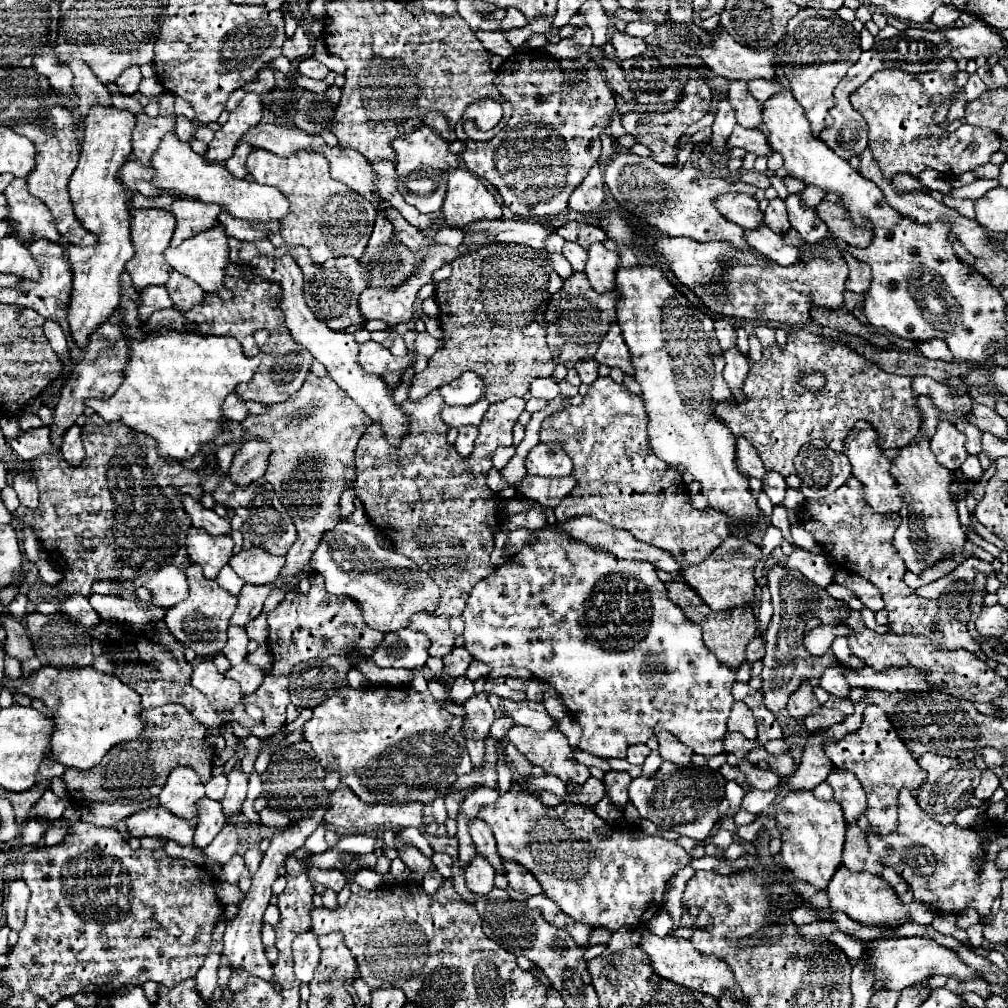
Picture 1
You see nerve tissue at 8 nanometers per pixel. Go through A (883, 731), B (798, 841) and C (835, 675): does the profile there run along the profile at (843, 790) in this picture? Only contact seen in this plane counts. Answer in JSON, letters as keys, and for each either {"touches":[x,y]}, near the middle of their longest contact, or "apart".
{"A":{"touches":[862,788]},"B":{"touches":[842,811]},"C":"apart"}

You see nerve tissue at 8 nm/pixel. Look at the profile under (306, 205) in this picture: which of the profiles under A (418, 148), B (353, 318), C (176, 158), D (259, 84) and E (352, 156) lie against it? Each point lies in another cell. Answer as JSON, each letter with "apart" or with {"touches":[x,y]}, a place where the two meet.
{"A":"apart","B":{"touches":[336,257]},"C":{"touches":[280,192]},"D":"apart","E":{"touches":[344,183]}}

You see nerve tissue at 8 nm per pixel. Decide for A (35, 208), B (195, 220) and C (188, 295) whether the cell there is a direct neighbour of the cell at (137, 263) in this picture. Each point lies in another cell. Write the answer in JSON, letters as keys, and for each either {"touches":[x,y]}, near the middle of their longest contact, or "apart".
{"A":"apart","B":{"touches":[174,225]},"C":{"touches":[168,276]}}

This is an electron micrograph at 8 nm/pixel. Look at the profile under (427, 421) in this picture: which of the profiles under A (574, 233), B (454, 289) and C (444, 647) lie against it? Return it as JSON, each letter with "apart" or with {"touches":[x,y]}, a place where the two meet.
{"A":"apart","B":{"touches":[506,399]},"C":{"touches":[441,615]}}

